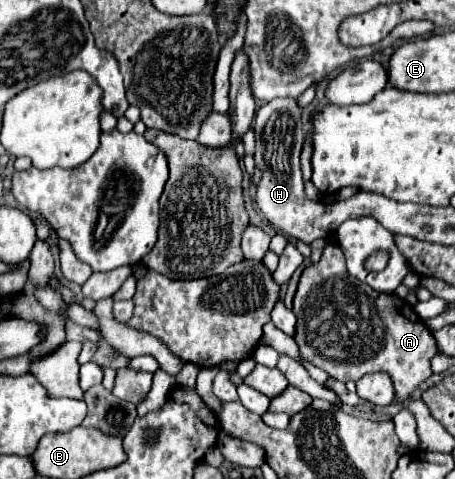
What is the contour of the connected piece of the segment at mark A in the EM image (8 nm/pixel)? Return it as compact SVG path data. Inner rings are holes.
M327 245L321 259L303 269L299 287L293 301L293 313L297 315L297 335L295 341L301 349L301 357L321 367L329 377L337 381L359 381L367 373L383 371L391 377L395 397L393 403L407 399L415 387L431 377L429 359L437 353L435 339L431 331L417 317L415 309L407 305L405 299L399 299L393 293L377 293L359 279L347 275L345 257L337 245Z

